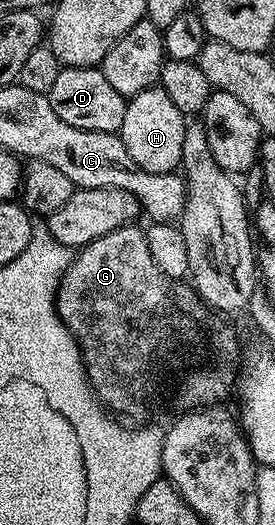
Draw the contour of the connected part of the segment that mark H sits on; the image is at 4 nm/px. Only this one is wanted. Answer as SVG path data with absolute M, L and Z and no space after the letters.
M156 85L127 100L125 121L121 121L117 134L129 157L138 167L145 169L145 173L170 175L183 162L186 128L183 111L169 101L169 93Z

